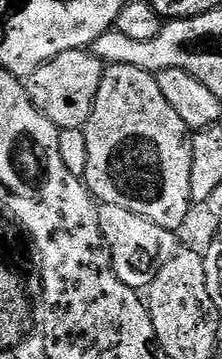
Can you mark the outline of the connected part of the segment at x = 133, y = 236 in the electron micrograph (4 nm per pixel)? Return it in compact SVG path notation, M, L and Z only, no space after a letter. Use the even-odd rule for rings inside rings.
M104 204L101 207L101 226L105 228L105 242L111 245L115 273L119 273L119 281L138 293L144 292L159 277L159 269L171 261L179 250L178 232L163 229L163 225L155 225L155 221L147 221L147 217L139 217L139 213L131 213L131 209L123 209L123 205Z

